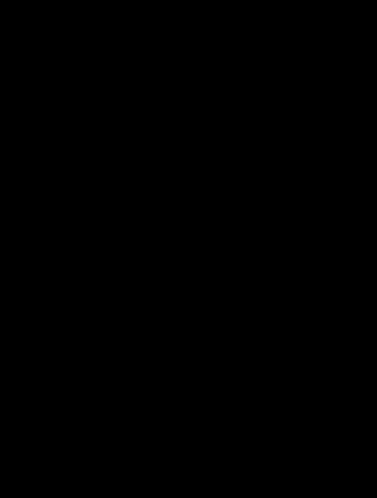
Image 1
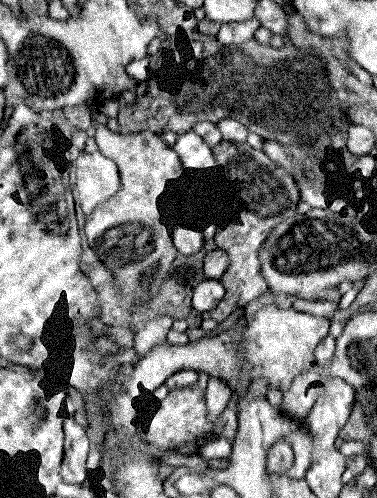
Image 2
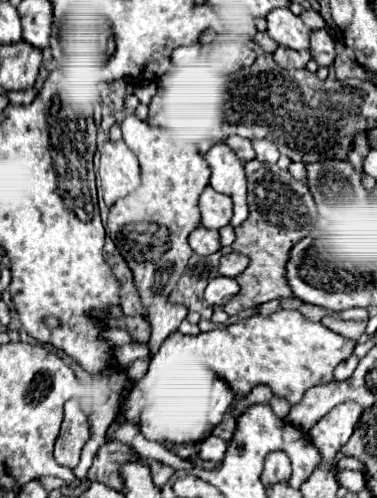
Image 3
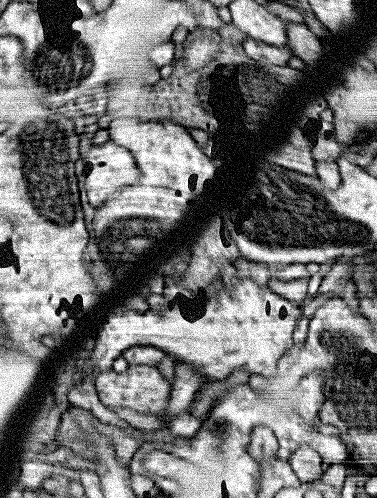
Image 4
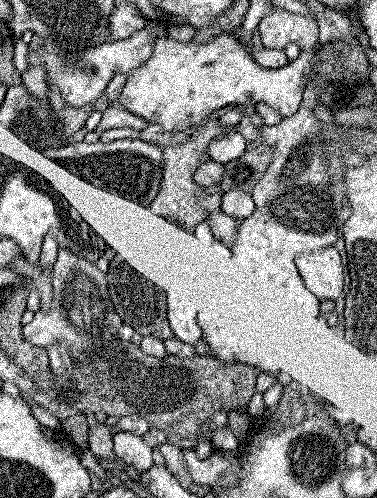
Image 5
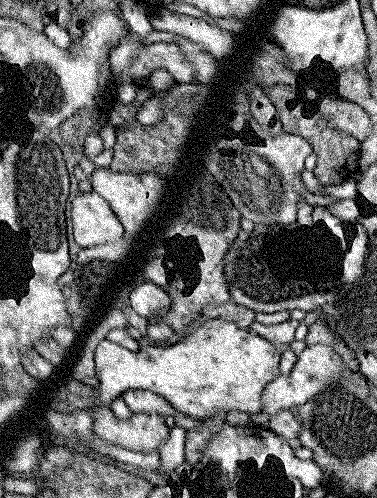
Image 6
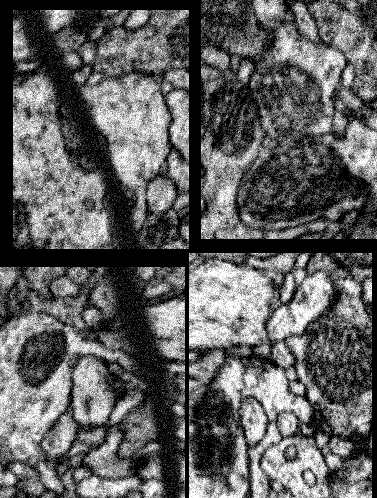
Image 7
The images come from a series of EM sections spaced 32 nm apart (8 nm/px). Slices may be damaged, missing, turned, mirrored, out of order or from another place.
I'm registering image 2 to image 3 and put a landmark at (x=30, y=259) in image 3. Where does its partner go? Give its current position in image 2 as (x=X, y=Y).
(x=0, y=278)

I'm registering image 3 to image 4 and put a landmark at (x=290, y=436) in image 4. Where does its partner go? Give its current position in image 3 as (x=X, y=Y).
(x=307, y=466)

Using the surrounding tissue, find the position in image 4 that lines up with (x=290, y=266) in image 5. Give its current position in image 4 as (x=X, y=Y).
(x=147, y=167)

